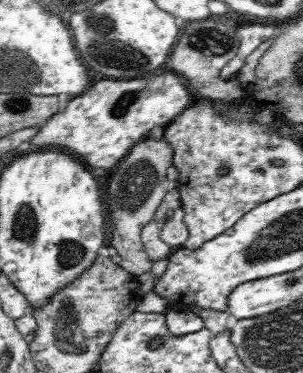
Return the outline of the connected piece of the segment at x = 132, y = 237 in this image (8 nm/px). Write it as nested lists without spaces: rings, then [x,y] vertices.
[[[144,138],[135,144],[130,153],[117,165],[110,174],[108,184],[108,224],[112,234],[111,246],[116,248],[120,258],[119,265],[130,274],[143,275],[150,271],[153,263],[144,250],[142,228],[153,220],[156,208],[160,206],[164,196],[174,188],[174,181],[168,179],[166,170],[172,166],[172,145],[163,138]]]

